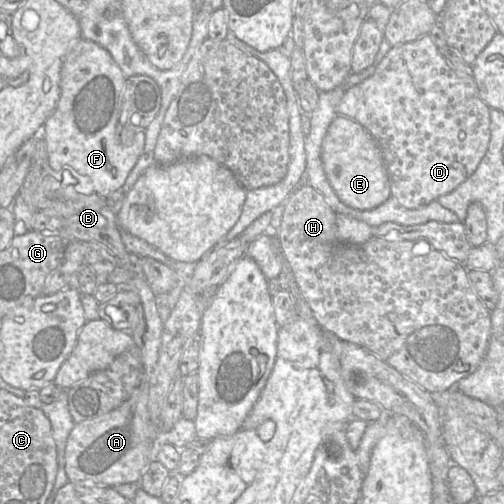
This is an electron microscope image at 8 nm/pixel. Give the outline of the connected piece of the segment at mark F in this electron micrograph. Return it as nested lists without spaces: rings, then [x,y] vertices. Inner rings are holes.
[[[80,37],[74,41],[63,59],[60,71],[60,96],[54,111],[46,119],[41,132],[46,142],[47,161],[52,171],[70,171],[77,183],[76,191],[96,193],[102,197],[119,190],[143,152],[145,131],[139,131],[130,145],[123,145],[118,136],[122,92],[126,78],[111,54],[95,42]]]

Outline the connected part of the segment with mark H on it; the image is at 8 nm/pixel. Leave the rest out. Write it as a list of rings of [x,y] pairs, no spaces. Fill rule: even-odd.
[[[310,185],[299,186],[284,202],[277,238],[318,325],[372,352],[422,389],[429,393],[453,389],[484,358],[490,340],[491,312],[476,295],[465,265],[447,258],[425,240],[372,237],[362,245],[341,243],[337,238],[336,212]]]

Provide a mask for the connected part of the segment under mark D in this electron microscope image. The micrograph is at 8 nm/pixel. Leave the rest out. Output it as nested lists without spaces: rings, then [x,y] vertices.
[[[430,34],[401,45],[392,46],[377,66],[375,72],[363,82],[347,89],[337,107],[338,115],[354,119],[364,126],[379,145],[389,174],[391,196],[409,209],[418,208],[437,200],[441,195],[450,193],[477,169],[485,156],[490,141],[490,107],[481,99],[473,76],[458,74],[447,62],[440,50],[434,44]]]

